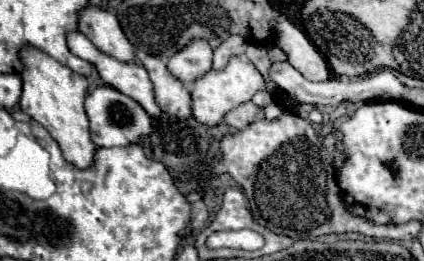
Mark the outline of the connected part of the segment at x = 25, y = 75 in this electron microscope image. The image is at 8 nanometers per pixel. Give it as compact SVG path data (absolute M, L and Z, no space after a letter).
M25 49L21 53L21 61L25 63L25 69L21 73L23 95L19 101L19 109L49 131L49 135L59 143L59 149L67 163L85 171L95 161L97 151L95 143L91 143L87 113L83 109L87 79L37 49Z

